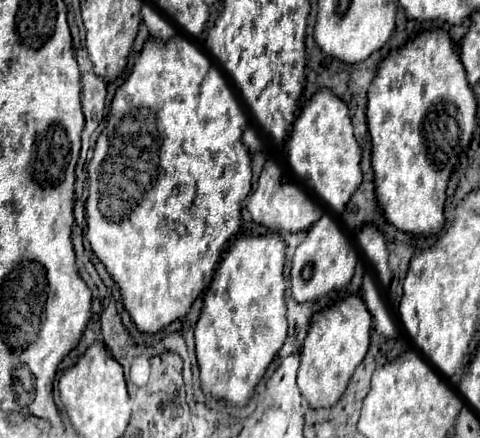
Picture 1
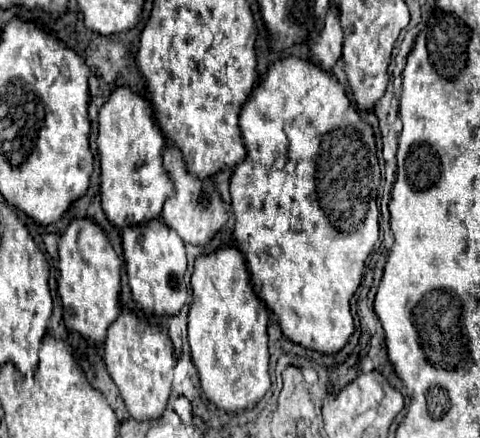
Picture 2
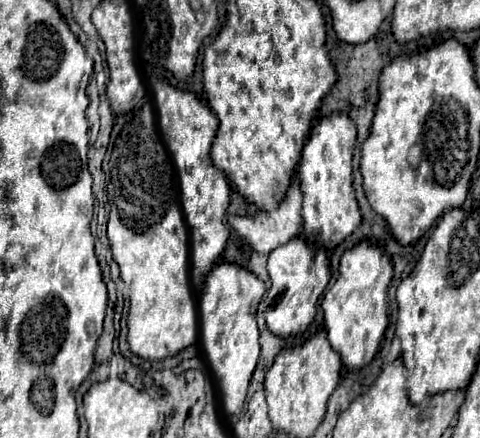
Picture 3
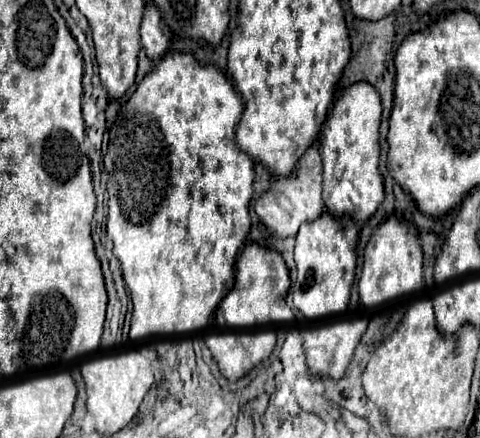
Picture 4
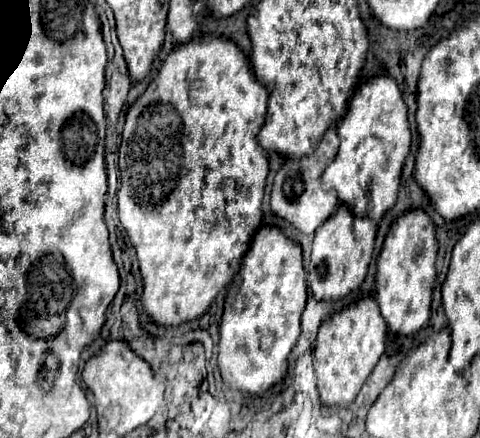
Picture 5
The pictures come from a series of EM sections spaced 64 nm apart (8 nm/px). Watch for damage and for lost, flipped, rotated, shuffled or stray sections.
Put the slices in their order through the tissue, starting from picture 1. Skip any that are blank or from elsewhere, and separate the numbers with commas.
1, 5, 2, 4, 3

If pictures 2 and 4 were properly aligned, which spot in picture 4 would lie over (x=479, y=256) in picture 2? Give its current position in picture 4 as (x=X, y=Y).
(x=3, y=250)

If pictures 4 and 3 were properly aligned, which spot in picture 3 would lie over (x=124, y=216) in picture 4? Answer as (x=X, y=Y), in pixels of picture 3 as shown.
(x=123, y=223)

